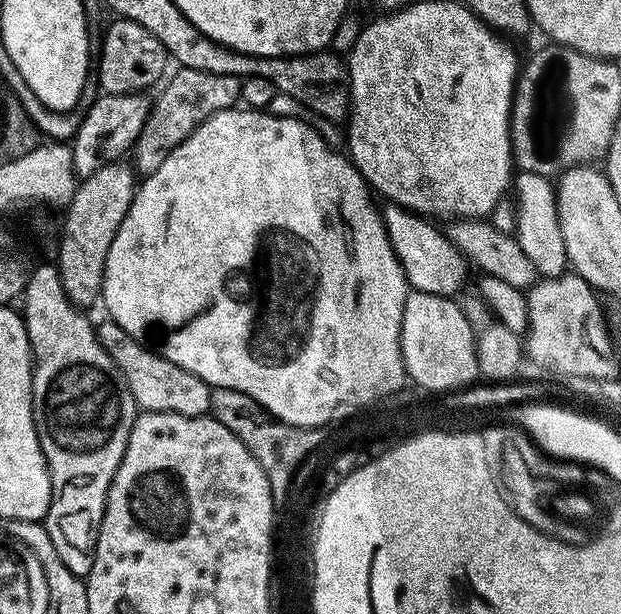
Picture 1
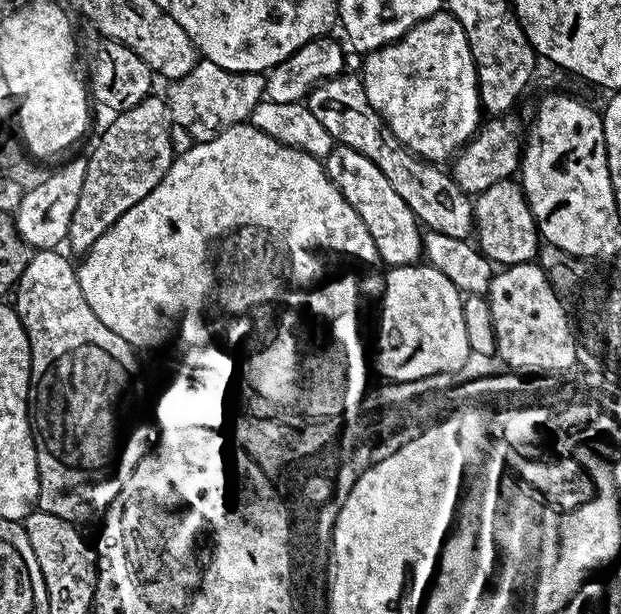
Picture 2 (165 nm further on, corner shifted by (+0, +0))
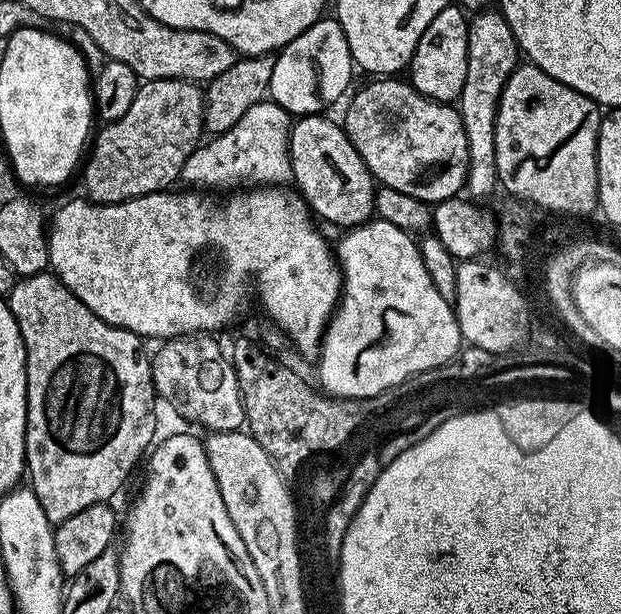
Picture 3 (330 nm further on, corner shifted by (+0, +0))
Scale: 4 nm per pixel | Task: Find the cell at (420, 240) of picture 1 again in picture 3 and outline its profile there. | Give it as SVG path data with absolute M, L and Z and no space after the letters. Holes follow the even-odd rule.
M305 115L293 123L290 134L292 180L309 209L319 219L321 216L337 224L340 230L359 228L373 219L378 185L343 127L337 121L335 124L327 120L326 116Z

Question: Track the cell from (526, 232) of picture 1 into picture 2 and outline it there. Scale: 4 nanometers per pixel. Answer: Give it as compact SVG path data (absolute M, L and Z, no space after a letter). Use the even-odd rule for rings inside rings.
M509 178L494 182L486 191L475 197L472 206L474 240L481 252L496 266L531 264L537 259L542 245L536 230L536 219L524 197L519 183Z

